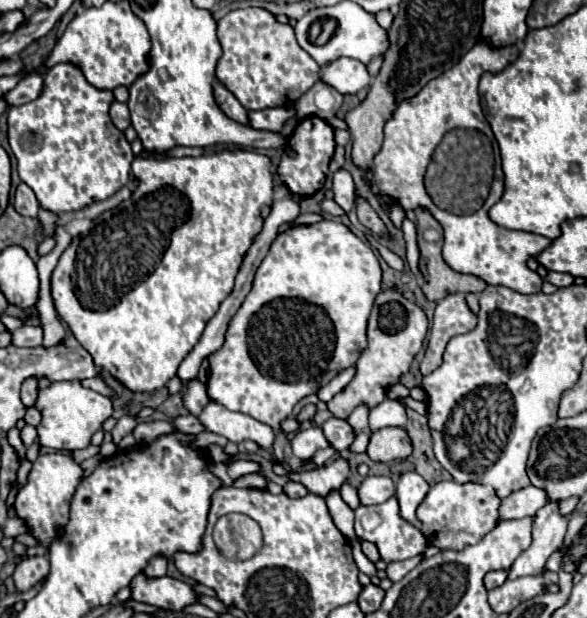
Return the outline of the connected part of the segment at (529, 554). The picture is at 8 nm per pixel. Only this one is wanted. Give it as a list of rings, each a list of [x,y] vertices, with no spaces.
[[[547,502],[533,518],[533,542],[509,568],[509,580],[537,576],[543,572],[547,558],[561,548],[567,532],[567,520],[559,514],[557,502]]]

